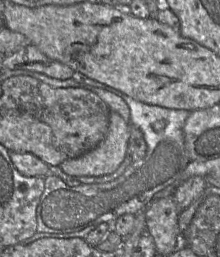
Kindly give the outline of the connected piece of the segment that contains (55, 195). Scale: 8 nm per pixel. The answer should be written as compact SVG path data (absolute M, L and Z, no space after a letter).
M74 71L72 79L121 97L130 109L129 124L143 132L147 152L143 159L133 162L121 176L107 183L70 186L54 174L46 175L44 192L37 207L37 232L40 233L73 233L85 228L91 228L92 231L103 222L112 226L121 215L136 215L148 207L158 192L177 183L190 162L185 148L183 126L192 111L143 103L77 71Z

